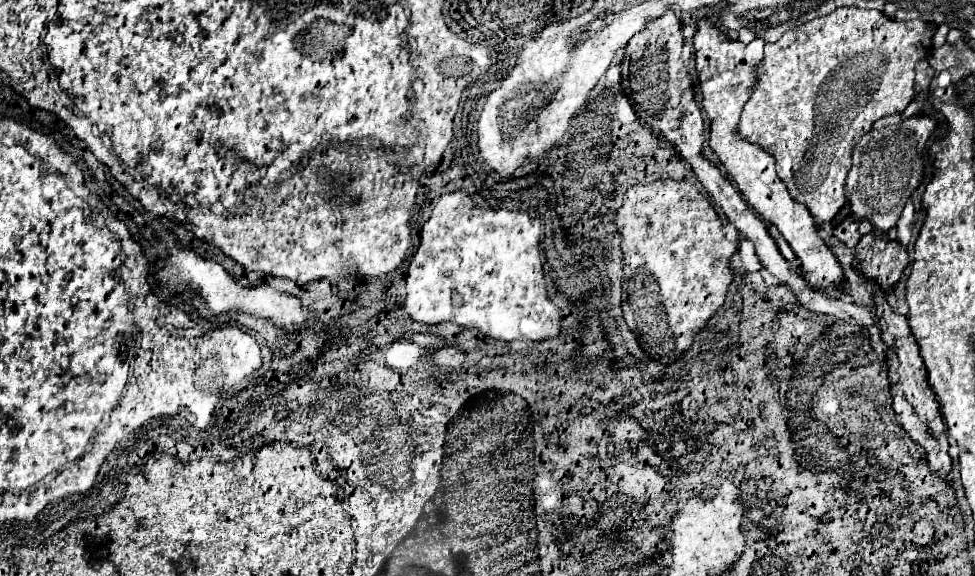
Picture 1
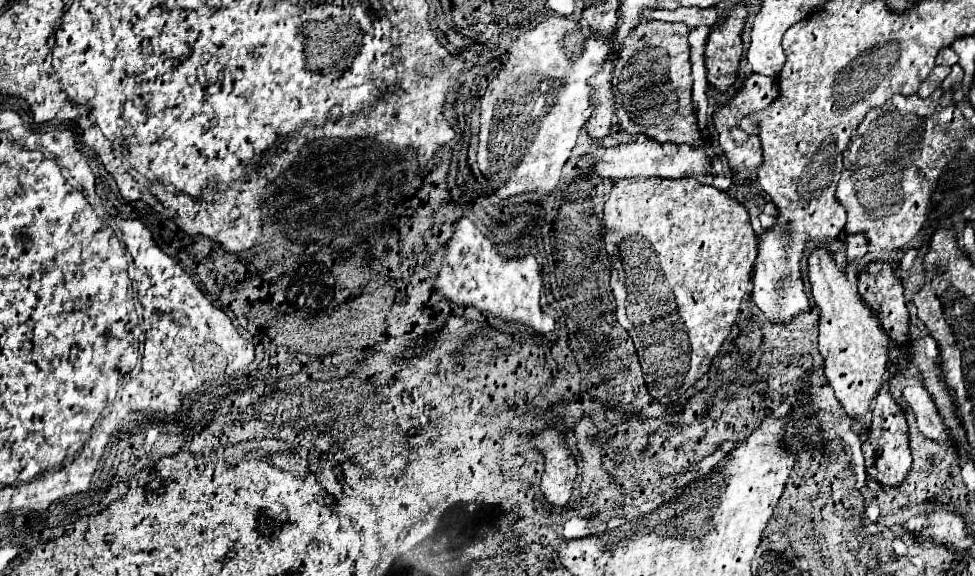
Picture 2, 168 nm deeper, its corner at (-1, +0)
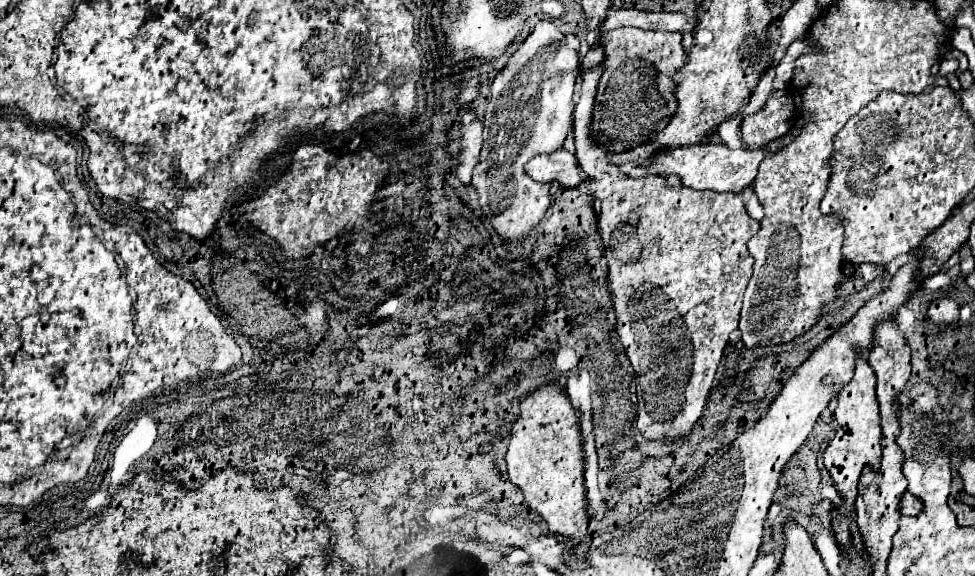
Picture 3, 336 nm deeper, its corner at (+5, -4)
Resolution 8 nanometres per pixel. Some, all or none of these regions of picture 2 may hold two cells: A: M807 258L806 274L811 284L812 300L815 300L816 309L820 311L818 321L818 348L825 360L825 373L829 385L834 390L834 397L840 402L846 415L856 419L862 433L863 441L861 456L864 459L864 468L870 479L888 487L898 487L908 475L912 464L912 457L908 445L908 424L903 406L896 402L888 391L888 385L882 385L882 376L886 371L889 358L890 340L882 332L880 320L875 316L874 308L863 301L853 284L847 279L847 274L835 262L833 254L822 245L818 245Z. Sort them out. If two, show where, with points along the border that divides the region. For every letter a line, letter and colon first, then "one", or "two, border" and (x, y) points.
A: two, border (882, 385), (872, 401), (870, 426), (864, 435)

